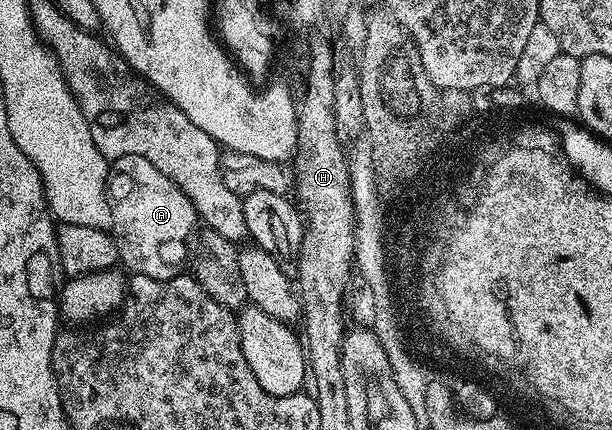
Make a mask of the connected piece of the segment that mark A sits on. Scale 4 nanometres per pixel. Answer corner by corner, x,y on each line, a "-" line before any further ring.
137,154
110,161
107,201
111,204
110,231
128,273
168,280
184,271
183,263
189,260
186,240
197,225
197,213
193,202
153,162
137,158

